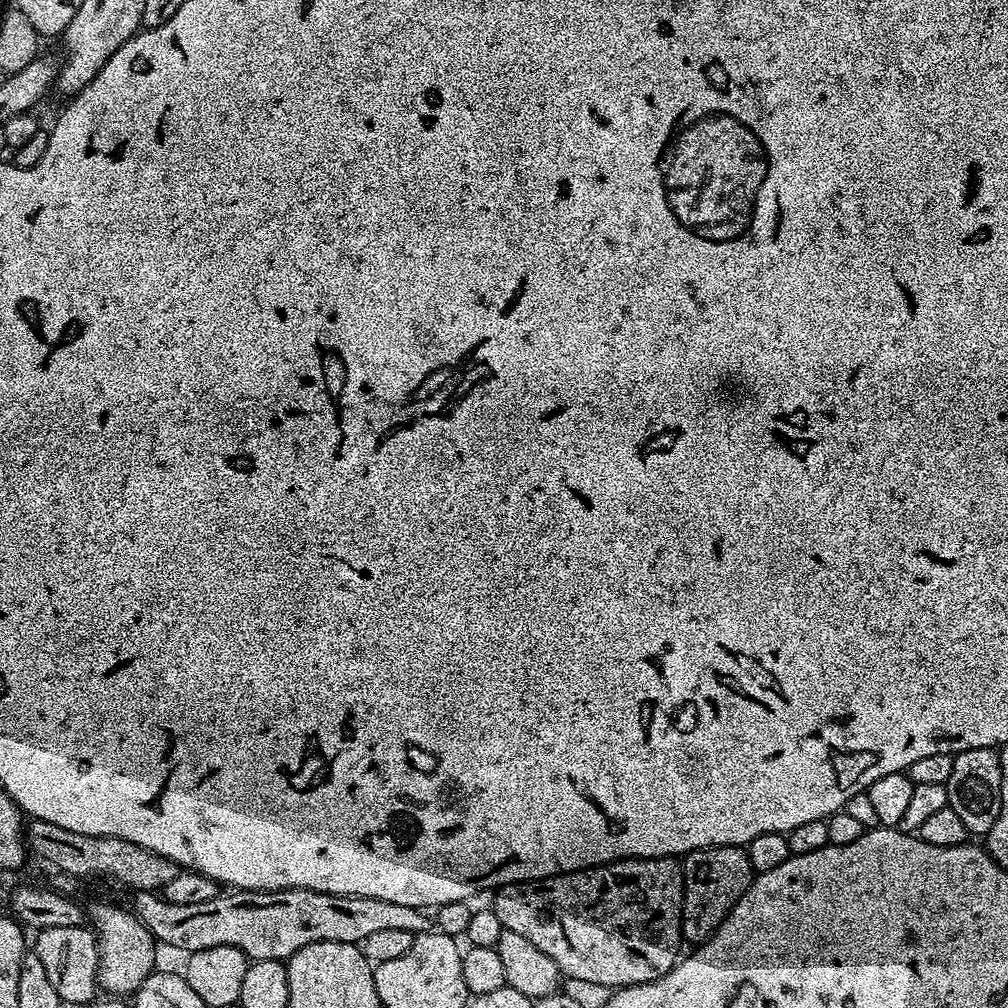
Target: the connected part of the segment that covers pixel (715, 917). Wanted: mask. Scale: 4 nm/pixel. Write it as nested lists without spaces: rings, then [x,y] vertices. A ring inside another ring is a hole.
[[[731,844],[717,848],[699,848],[683,857],[684,897],[680,935],[692,946],[699,946],[714,935],[718,926],[734,910],[738,898],[746,894],[754,875],[750,858],[743,847]]]

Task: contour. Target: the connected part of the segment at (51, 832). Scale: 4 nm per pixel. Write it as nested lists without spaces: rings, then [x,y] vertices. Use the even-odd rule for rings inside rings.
[[[32,820],[26,828],[26,844],[36,856],[41,856],[48,864],[53,864],[56,872],[64,872],[68,876],[105,876],[108,880],[117,880],[120,884],[132,888],[136,892],[159,893],[166,882],[173,880],[178,871],[178,865],[173,860],[154,854],[149,848],[134,846],[134,842],[126,842],[117,836],[95,836],[94,834],[74,834],[74,830],[62,830],[62,826],[54,826],[54,822]]]

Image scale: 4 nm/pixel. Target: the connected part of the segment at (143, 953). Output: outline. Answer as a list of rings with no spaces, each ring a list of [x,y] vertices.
[[[96,904],[91,909],[87,909],[86,916],[90,921],[91,927],[96,933],[96,945],[100,947],[100,978],[99,987],[104,988],[105,993],[111,994],[116,998],[124,998],[135,993],[137,988],[142,986],[142,982],[146,977],[152,975],[156,964],[156,948],[158,949],[158,941],[152,937],[150,930],[144,924],[141,924],[135,912],[127,907],[119,908],[116,904]]]

